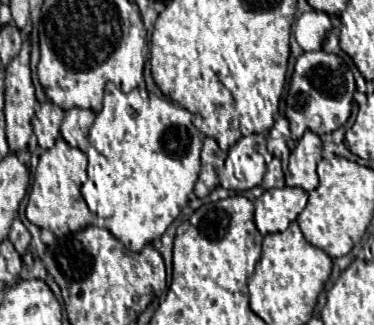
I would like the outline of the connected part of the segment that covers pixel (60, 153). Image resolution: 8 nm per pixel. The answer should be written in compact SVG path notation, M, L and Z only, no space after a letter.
M62 137L56 141L52 149L44 151L33 174L32 187L28 195L28 221L38 225L40 229L52 231L58 237L80 231L91 224L100 225L98 221L93 221L97 220L97 217L92 214L80 195L80 187L88 179L87 166L87 156L80 149L70 147Z

